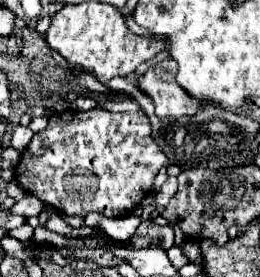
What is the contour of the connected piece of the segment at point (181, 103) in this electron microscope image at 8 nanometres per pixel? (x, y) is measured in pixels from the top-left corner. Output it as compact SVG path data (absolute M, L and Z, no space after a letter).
M171 57L165 59L159 68L149 68L140 76L138 87L153 97L155 113L163 117L185 117L197 113L201 105L187 97L187 91L177 85L177 63Z

